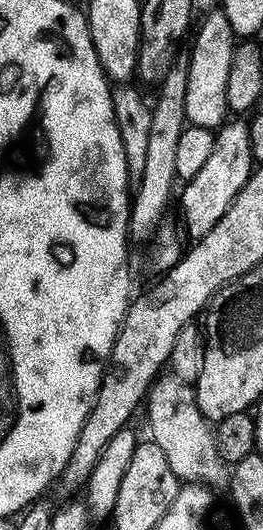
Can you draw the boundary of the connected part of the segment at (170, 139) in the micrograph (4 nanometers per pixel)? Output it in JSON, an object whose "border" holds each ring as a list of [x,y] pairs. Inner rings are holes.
{"border":[[[180,54],[173,62],[169,74],[158,87],[159,97],[153,100],[151,108],[152,125],[149,129],[149,150],[145,163],[144,181],[141,182],[141,190],[137,190],[129,204],[129,236],[132,241],[150,241],[161,224],[164,223],[163,211],[167,203],[172,203],[171,183],[176,183],[175,159],[177,158],[177,138],[181,138],[184,127],[187,124],[185,114],[185,90],[189,78],[190,59]]]}

